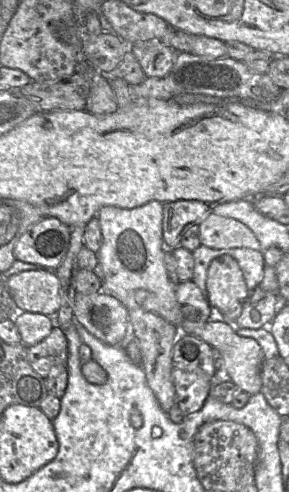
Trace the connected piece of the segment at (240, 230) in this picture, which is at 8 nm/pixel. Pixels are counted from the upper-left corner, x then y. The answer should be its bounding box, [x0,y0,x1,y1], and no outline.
[198,211,261,250]

